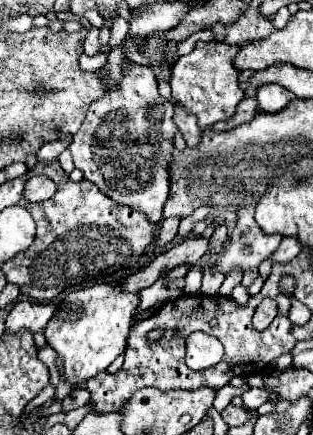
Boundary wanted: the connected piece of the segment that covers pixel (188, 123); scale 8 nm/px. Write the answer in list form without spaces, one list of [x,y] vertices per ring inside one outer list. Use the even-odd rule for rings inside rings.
[[[173,100],[171,104],[173,104],[173,108],[175,108],[173,122],[177,124],[177,128],[179,128],[179,132],[183,134],[185,142],[187,142],[189,146],[197,146],[197,142],[199,142],[199,138],[201,138],[201,130],[199,130],[199,126],[197,126],[197,118],[195,118],[193,114],[187,114],[185,108],[183,108],[179,102]]]

